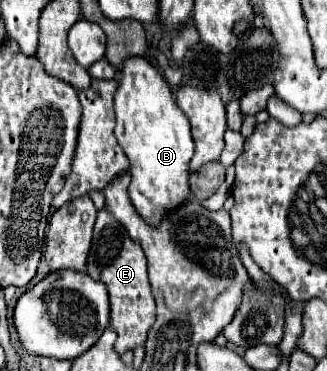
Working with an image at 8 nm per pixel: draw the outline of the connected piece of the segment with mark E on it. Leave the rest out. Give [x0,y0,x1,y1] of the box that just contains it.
[86,209,156,353]

